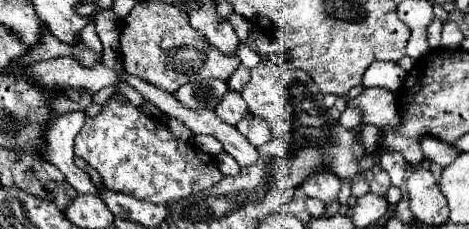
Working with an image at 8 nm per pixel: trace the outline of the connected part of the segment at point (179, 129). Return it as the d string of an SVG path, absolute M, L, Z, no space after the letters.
M168 118L168 128L172 130L172 134L178 138L178 140L182 140L182 142L188 142L188 140L192 140L192 132L186 128L186 124L182 124L180 120L176 120L176 118Z

